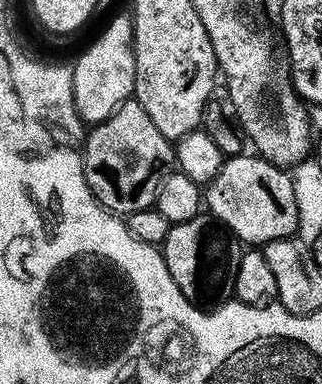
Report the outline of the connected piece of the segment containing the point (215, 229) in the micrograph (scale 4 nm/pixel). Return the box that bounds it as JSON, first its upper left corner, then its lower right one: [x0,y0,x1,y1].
[163,215,242,307]

